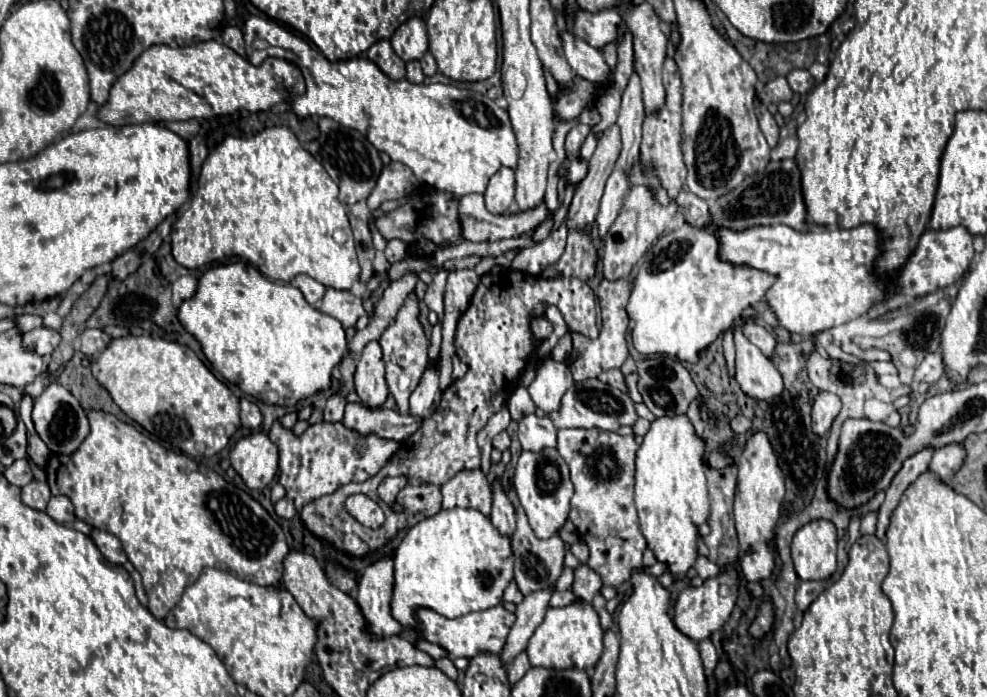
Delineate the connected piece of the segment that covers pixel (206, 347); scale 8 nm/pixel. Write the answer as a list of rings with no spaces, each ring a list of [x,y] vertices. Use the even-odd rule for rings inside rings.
[[[232,262],[232,264],[218,264],[218,266],[212,266],[208,268],[200,278],[198,278],[198,288],[196,288],[196,294],[188,300],[184,300],[180,306],[178,306],[178,320],[180,324],[184,326],[186,332],[190,332],[202,346],[202,352],[206,356],[206,360],[210,362],[210,366],[214,370],[218,370],[228,382],[236,384],[242,392],[258,398],[260,402],[266,402],[266,404],[278,404],[278,406],[294,406],[298,400],[304,400],[308,396],[312,396],[314,392],[318,390],[326,390],[330,386],[330,372],[332,368],[342,360],[342,356],[346,354],[346,336],[344,336],[344,330],[340,326],[340,322],[336,322],[336,318],[328,316],[328,314],[322,314],[318,310],[314,310],[302,296],[302,292],[298,288],[294,288],[290,283],[275,284],[264,278],[252,264],[246,264],[246,262]]]

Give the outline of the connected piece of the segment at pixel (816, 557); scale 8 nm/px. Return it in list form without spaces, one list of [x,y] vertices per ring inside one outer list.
[[[812,520],[792,538],[792,560],[800,580],[824,580],[837,570],[838,536],[830,520]]]

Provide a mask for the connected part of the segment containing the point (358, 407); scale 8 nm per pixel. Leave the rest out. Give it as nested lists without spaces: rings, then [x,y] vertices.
[[[348,402],[344,426],[360,434],[376,434],[380,438],[396,438],[402,442],[420,428],[420,416],[404,416],[388,408],[370,408],[362,402]]]

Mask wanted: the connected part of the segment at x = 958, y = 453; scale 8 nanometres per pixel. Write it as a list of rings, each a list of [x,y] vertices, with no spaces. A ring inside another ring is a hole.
[[[948,444],[948,446],[942,446],[934,452],[932,456],[932,462],[930,462],[930,470],[936,472],[936,476],[942,480],[942,482],[948,482],[956,470],[962,466],[966,458],[966,448],[964,444]]]

